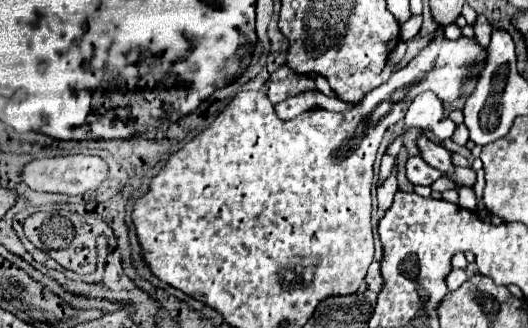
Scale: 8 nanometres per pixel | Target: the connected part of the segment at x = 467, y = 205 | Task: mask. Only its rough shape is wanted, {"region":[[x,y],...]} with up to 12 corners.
{"region":[[473,188],[458,189],[459,207],[474,210],[477,206]]}

